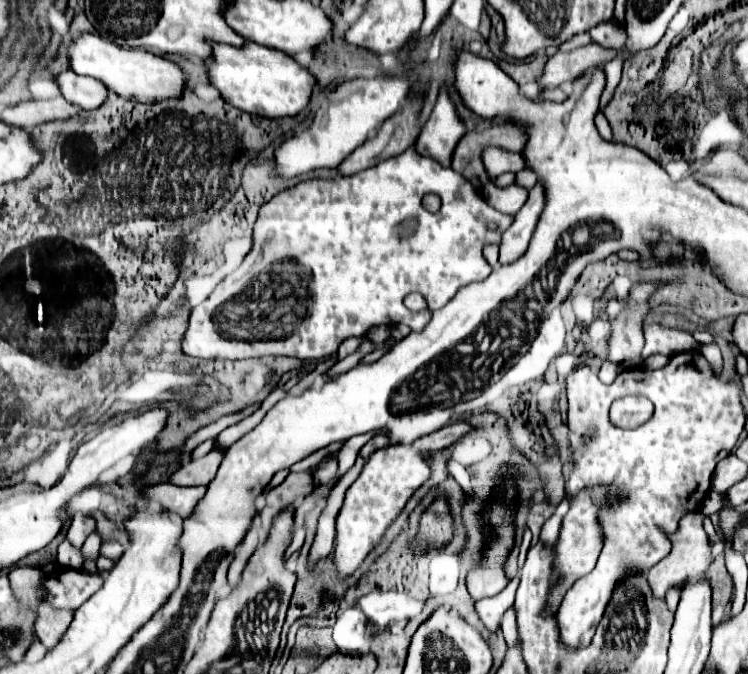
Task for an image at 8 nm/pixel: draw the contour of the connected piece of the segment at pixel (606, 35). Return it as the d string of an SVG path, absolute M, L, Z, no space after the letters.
M614 20L606 22L606 24L598 24L596 28L590 30L590 36L592 36L592 42L600 44L602 48L620 50L626 44L626 34L624 34L624 30L618 30L614 26Z

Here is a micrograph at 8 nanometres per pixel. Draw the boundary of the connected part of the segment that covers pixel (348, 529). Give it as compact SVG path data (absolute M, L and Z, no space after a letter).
M458 420L432 434L416 438L408 444L390 444L370 454L364 470L360 472L356 482L346 490L344 506L336 518L336 546L332 556L334 556L338 580L346 580L366 560L366 556L380 544L382 536L396 520L396 516L404 510L404 506L414 496L414 492L424 482L430 480L432 470L430 470L428 454L452 446L454 440L460 440L464 434L472 430L474 426L468 420Z

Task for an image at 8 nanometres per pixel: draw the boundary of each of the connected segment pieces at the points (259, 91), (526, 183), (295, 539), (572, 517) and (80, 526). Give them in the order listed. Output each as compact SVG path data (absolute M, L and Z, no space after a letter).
M246 40L242 48L230 44L212 44L212 54L204 58L210 84L232 106L268 118L294 116L306 108L314 78L288 54Z
M524 168L516 174L515 184L518 184L530 191L537 182L536 174L529 168Z
M299 528L293 534L292 541L284 553L284 559L288 559L292 553L300 549L303 546L304 541L305 531L303 528Z
M598 484L598 486L592 486L592 488L580 490L578 496L572 500L570 510L564 516L564 522L562 522L560 538L556 542L556 562L558 562L558 568L562 570L564 576L562 576L560 584L552 588L548 612L556 612L558 606L560 606L560 602L562 602L562 596L566 594L566 590L580 576L588 574L594 568L594 564L596 564L596 560L600 556L600 546L604 544L604 532L602 532L600 512L614 508L620 498L622 498L622 488L610 488L610 484Z
M76 512L72 516L70 528L68 528L68 540L72 540L72 544L80 546L84 544L84 540L88 538L88 534L94 530L94 518L88 512Z

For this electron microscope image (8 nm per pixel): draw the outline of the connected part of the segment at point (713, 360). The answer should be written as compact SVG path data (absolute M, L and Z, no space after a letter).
M716 344L712 345L702 345L701 353L704 357L712 364L712 368L716 372L722 372L724 366L724 360L719 347Z

